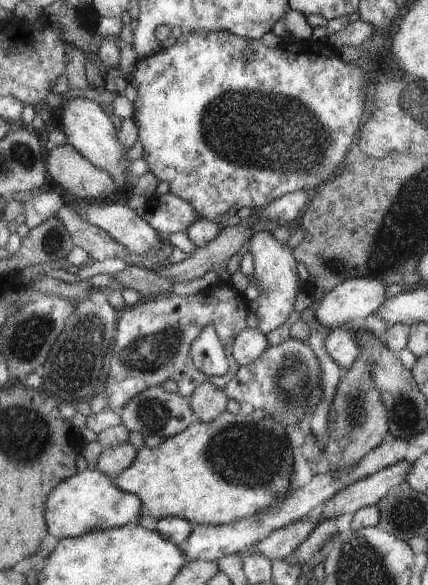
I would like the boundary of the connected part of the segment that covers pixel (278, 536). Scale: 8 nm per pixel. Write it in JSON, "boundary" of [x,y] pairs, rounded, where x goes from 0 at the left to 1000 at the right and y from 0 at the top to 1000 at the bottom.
{"boundary":[[[701,884],[687,894],[673,894],[664,901],[640,904],[631,915],[621,915],[612,925],[598,925],[563,942],[549,945],[561,959],[575,949],[603,945],[629,957],[659,957],[682,945],[701,926],[743,897],[738,884]]]}

